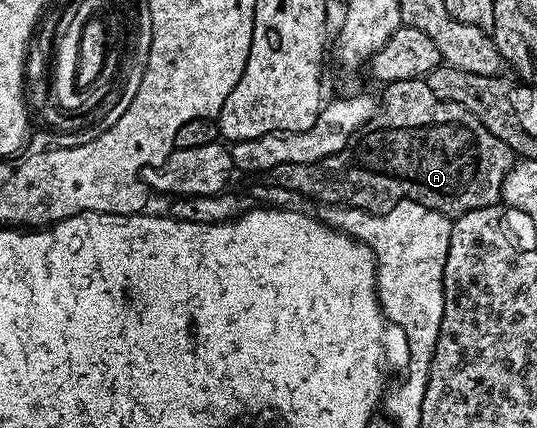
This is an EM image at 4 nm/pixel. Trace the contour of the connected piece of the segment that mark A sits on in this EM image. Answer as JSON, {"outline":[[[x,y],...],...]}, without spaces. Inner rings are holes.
{"outline":[[[425,78],[407,79],[387,84],[383,97],[379,98],[375,117],[367,127],[360,127],[352,138],[338,153],[322,157],[313,163],[287,163],[274,165],[266,174],[255,176],[256,183],[264,187],[268,179],[284,191],[293,191],[296,195],[305,195],[308,199],[317,199],[320,205],[333,207],[353,207],[369,211],[372,215],[384,215],[394,205],[409,199],[426,205],[430,209],[442,212],[443,215],[455,217],[465,215],[467,211],[494,207],[501,202],[500,190],[506,173],[510,173],[514,162],[514,152],[470,109],[457,102],[450,102],[434,93],[431,82]]]}

